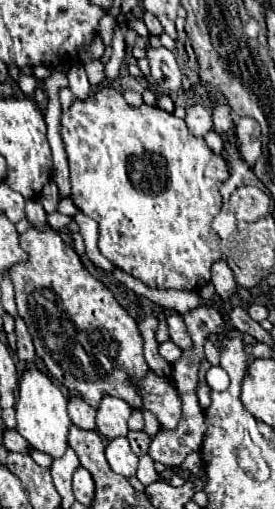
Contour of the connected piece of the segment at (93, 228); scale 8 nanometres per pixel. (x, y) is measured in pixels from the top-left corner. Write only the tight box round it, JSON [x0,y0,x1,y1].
[74,212,114,272]

